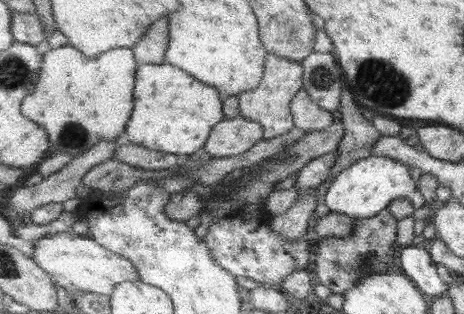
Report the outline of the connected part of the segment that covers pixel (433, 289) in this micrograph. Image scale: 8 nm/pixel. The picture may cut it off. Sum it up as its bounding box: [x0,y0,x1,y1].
[396,244,446,298]

